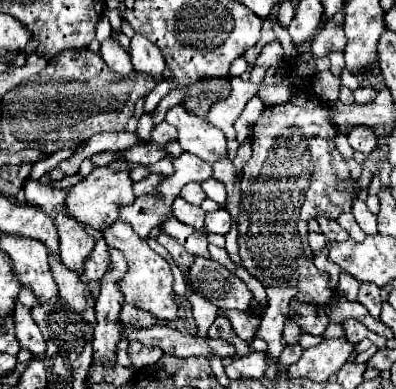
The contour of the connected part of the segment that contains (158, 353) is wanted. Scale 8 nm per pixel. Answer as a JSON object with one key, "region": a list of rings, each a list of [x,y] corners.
{"region":[[[131,342],[129,344],[129,358],[133,362],[135,368],[147,368],[149,364],[155,364],[159,358],[163,356],[161,348],[153,348],[153,346],[145,346],[139,342]]]}

